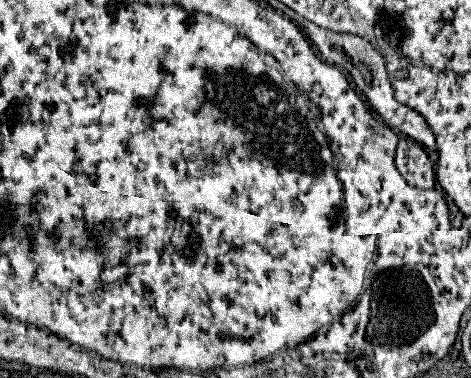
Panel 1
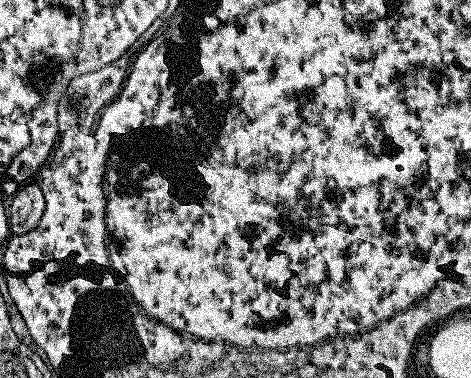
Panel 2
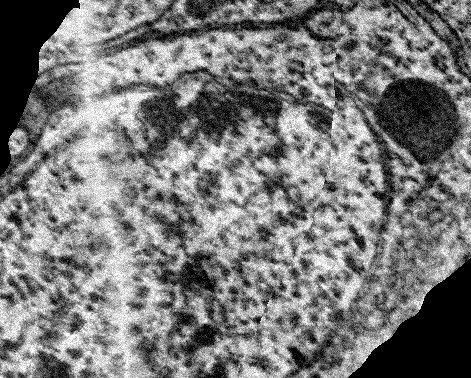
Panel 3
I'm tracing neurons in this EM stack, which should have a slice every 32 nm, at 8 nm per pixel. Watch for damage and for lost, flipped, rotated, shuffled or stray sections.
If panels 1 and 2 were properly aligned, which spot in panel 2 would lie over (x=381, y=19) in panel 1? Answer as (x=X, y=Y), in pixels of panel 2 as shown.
(x=53, y=69)

